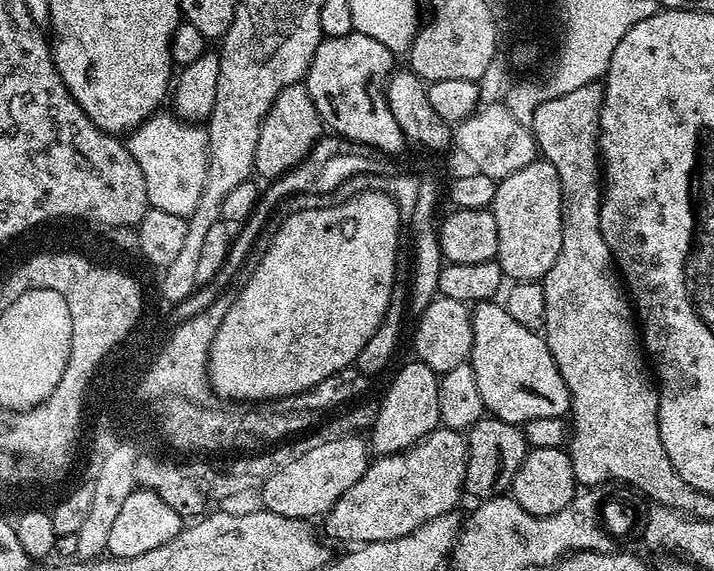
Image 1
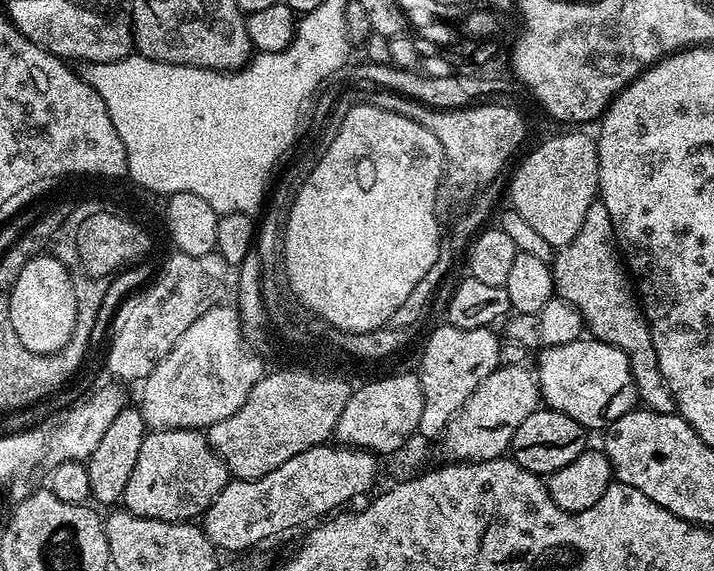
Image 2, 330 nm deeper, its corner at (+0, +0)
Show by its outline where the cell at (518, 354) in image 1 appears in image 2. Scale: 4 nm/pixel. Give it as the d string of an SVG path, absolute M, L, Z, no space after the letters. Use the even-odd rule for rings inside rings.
M581 338L574 342L566 342L562 346L550 346L539 349L540 356L534 363L534 375L540 384L540 399L553 412L561 412L574 422L578 422L585 430L603 430L613 424L622 414L637 407L638 397L636 383L632 377L632 367L628 356L618 346L610 346L595 338Z

